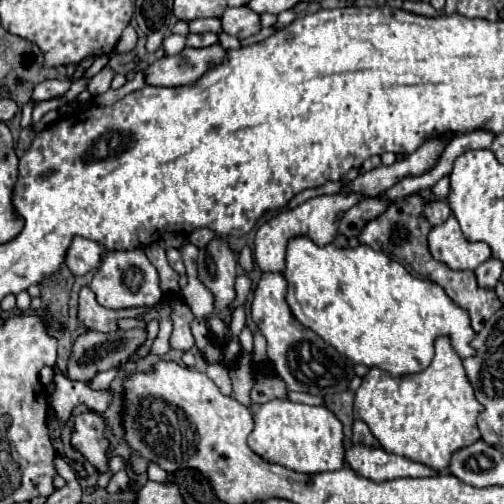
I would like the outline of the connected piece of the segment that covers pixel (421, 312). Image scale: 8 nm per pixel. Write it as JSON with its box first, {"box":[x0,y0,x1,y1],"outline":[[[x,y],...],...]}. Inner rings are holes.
{"box":[284,237,476,377],"outline":[[[296,237],[288,243],[284,277],[288,281],[286,299],[294,317],[354,363],[384,369],[392,377],[420,373],[430,365],[434,341],[442,335],[450,339],[460,359],[476,355],[476,349],[470,345],[476,331],[470,325],[468,311],[458,307],[438,283],[410,275],[398,261],[368,245],[358,245],[356,249],[338,249],[334,245],[318,247],[308,237]]]}

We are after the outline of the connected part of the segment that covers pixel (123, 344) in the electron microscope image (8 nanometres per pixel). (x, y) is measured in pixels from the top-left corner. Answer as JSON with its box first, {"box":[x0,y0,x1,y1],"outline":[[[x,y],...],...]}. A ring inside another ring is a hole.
{"box":[66,329,148,383],"outline":[[[118,329],[118,331],[112,331],[112,333],[86,331],[86,333],[82,333],[82,335],[72,343],[66,377],[68,377],[70,381],[90,383],[92,377],[96,377],[96,373],[108,371],[108,369],[114,369],[114,367],[122,367],[122,365],[144,345],[146,337],[148,337],[146,329],[128,329],[128,331]]]}

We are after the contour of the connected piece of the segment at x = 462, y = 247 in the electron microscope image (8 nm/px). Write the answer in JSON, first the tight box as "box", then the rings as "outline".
{"box":[428,215,490,271],"outline":[[[454,215],[428,233],[428,249],[432,257],[454,271],[474,271],[480,263],[490,259],[490,247],[486,243],[466,241]]]}

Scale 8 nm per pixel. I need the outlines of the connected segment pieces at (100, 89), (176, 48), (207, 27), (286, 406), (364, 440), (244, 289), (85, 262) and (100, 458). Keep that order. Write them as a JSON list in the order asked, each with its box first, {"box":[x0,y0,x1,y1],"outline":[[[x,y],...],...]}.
[{"box":[88,67,112,97],"outline":[[[104,67],[98,75],[94,75],[90,81],[88,81],[88,93],[92,97],[98,97],[102,93],[106,93],[110,89],[110,81],[112,81],[112,71],[108,67]]]},{"box":[164,35,186,55],"outline":[[[168,35],[164,39],[164,49],[166,55],[176,55],[186,47],[186,35]]]},{"box":[188,19,222,33],"outline":[[[196,19],[196,21],[188,21],[188,29],[190,33],[220,33],[222,27],[220,27],[220,19]]]},{"box":[248,401,344,473],"outline":[[[268,401],[254,413],[254,431],[248,437],[250,449],[268,463],[284,465],[296,473],[326,473],[344,467],[342,423],[326,407],[310,407],[292,401]]]},{"box":[352,419,380,447],"outline":[[[356,419],[356,421],[354,421],[354,437],[352,437],[352,441],[354,441],[354,443],[362,443],[362,445],[380,447],[380,445],[378,445],[378,441],[374,439],[374,435],[370,433],[368,425],[366,425],[364,421],[360,421],[360,419]]]},{"box":[234,275,252,305],"outline":[[[240,275],[236,279],[236,303],[234,305],[242,305],[244,303],[244,299],[250,293],[250,287],[252,287],[252,281],[250,281],[248,275]]]},{"box":[66,237,104,277],"outline":[[[74,237],[68,251],[66,251],[66,267],[72,271],[74,277],[86,275],[88,271],[94,271],[100,265],[104,247],[98,245],[96,241],[84,239],[84,237]]]},{"box":[72,413,108,473],"outline":[[[96,413],[78,415],[74,421],[72,447],[78,449],[100,473],[108,469],[108,441],[104,437],[104,419]]]}]

